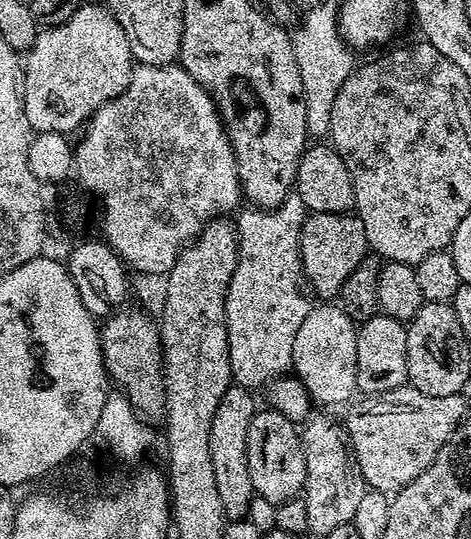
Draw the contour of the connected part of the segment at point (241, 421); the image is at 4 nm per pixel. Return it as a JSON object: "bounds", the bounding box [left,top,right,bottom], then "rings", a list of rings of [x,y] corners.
{"bounds":[209,385,255,520],"rings":[[[230,385],[219,407],[215,409],[215,417],[211,420],[209,445],[211,447],[211,469],[215,469],[215,485],[219,488],[219,501],[223,501],[226,520],[244,519],[249,513],[249,502],[255,492],[251,485],[251,477],[247,469],[247,429],[251,425],[251,417],[255,414],[252,390],[240,385]]]}

